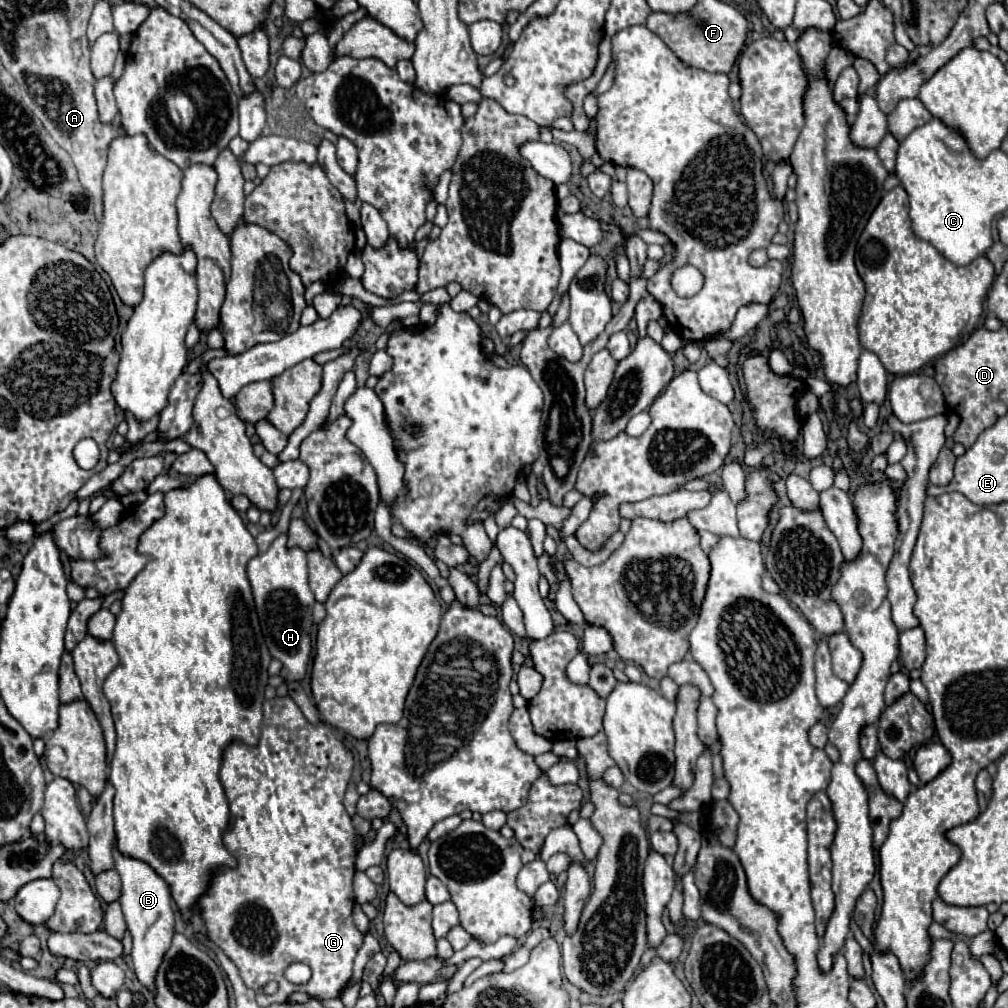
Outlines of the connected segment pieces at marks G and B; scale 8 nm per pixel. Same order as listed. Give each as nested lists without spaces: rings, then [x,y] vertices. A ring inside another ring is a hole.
[[[290,696],[284,698],[274,698],[274,700],[266,700],[264,702],[264,720],[262,720],[262,736],[258,746],[246,746],[242,742],[232,742],[226,752],[224,752],[224,760],[222,760],[222,768],[220,768],[220,782],[224,786],[226,798],[230,802],[230,828],[228,832],[224,832],[224,846],[226,850],[238,860],[236,868],[220,868],[216,872],[216,876],[212,878],[212,884],[208,888],[208,892],[200,898],[200,912],[202,912],[202,920],[206,922],[210,940],[236,964],[240,978],[244,980],[244,984],[256,992],[256,1000],[260,1006],[270,1006],[274,1002],[288,1002],[288,998],[294,992],[304,992],[310,998],[320,998],[320,1000],[328,1000],[328,998],[338,998],[342,994],[342,988],[350,982],[352,978],[352,962],[354,956],[358,952],[358,948],[362,946],[362,932],[354,926],[352,922],[352,908],[354,908],[354,890],[352,890],[352,876],[356,872],[354,864],[356,864],[356,854],[358,854],[358,834],[352,826],[352,820],[348,816],[348,812],[344,810],[344,792],[350,780],[354,768],[354,754],[334,736],[332,726],[318,722],[318,724],[310,724],[302,710],[294,704],[294,700]],[[294,962],[302,962],[308,964],[312,968],[312,978],[306,986],[294,986],[284,978],[284,970],[294,964]],[[268,982],[278,982],[278,992],[276,994],[266,994],[264,986]]]
[[[114,848],[114,860],[116,860],[116,870],[122,878],[120,904],[122,904],[126,926],[134,942],[134,948],[132,948],[134,974],[138,982],[154,994],[156,992],[154,978],[156,978],[158,966],[162,964],[162,958],[170,948],[170,942],[174,936],[174,910],[170,906],[170,888],[146,862],[126,858],[116,848]]]

